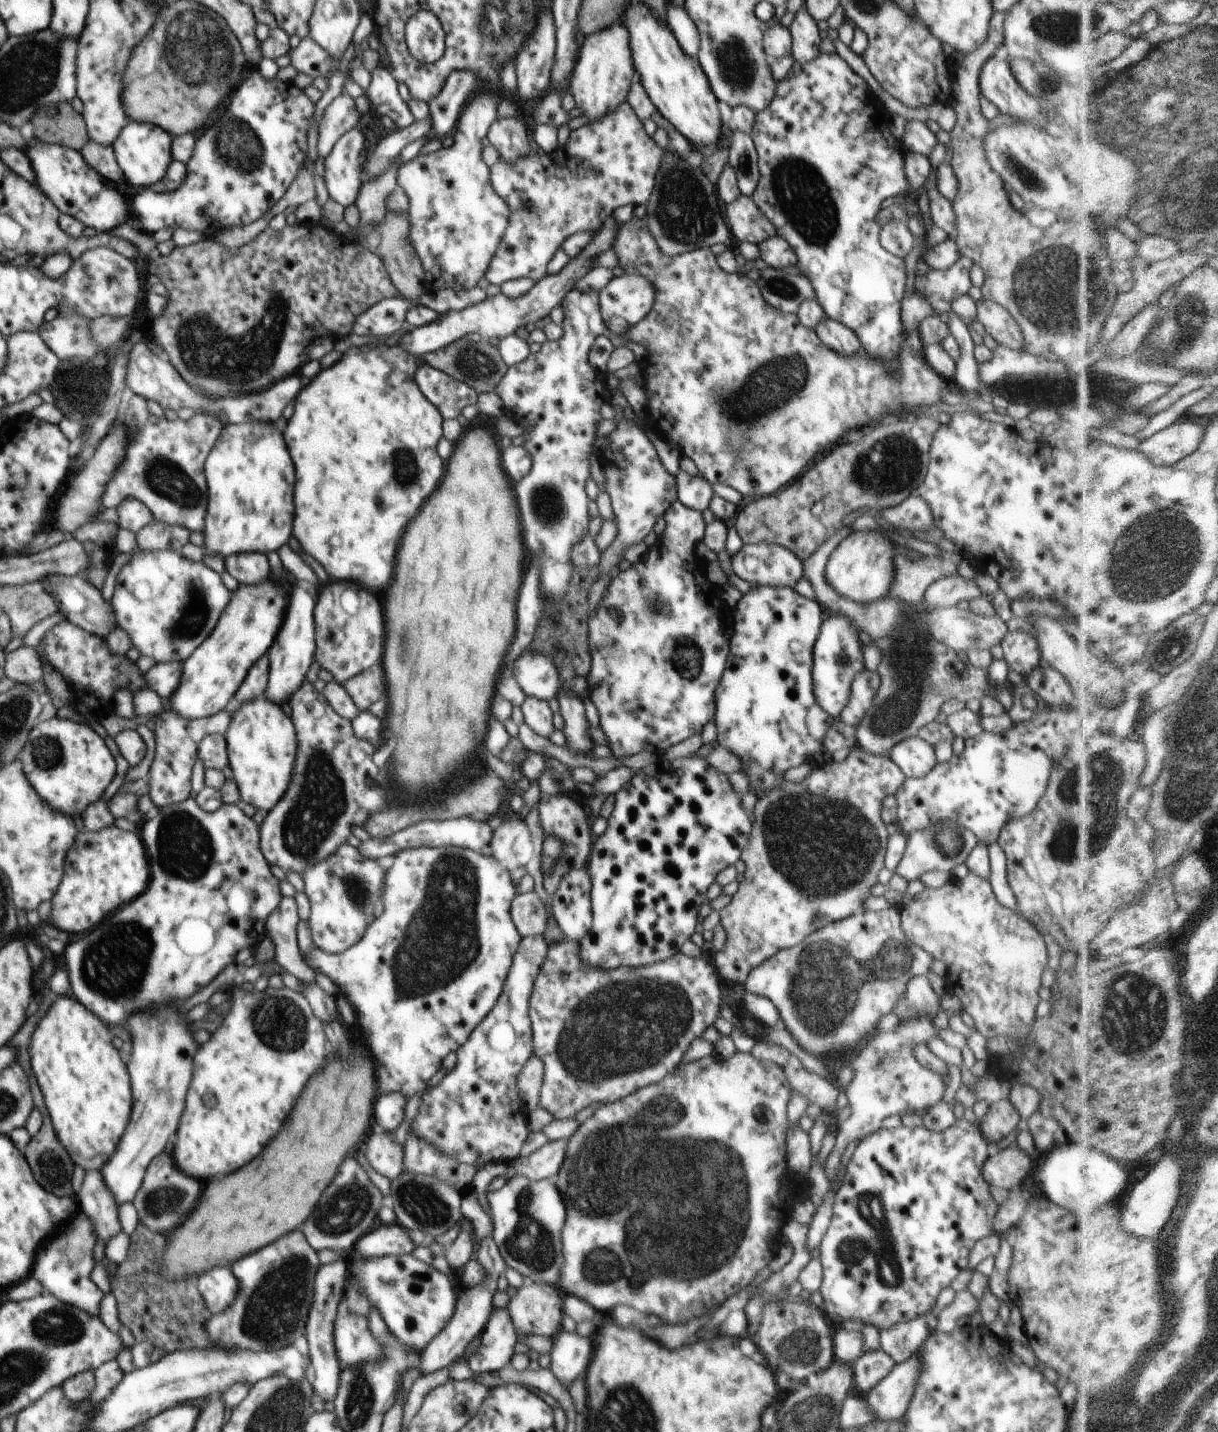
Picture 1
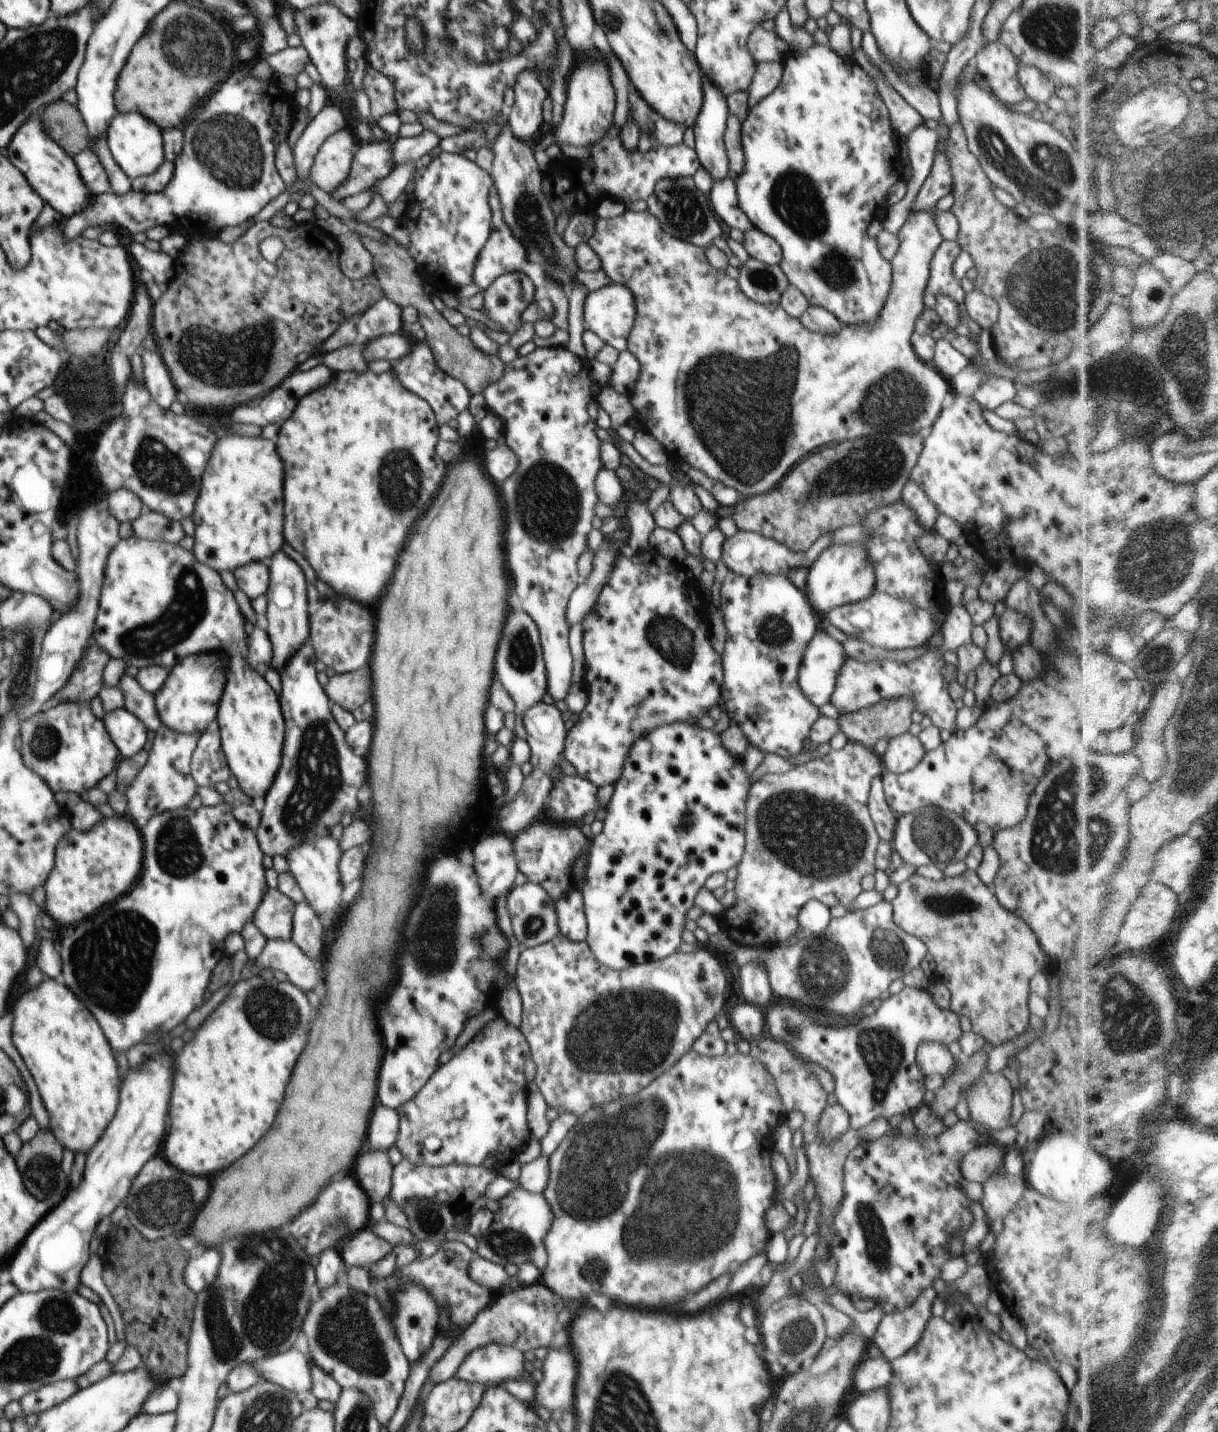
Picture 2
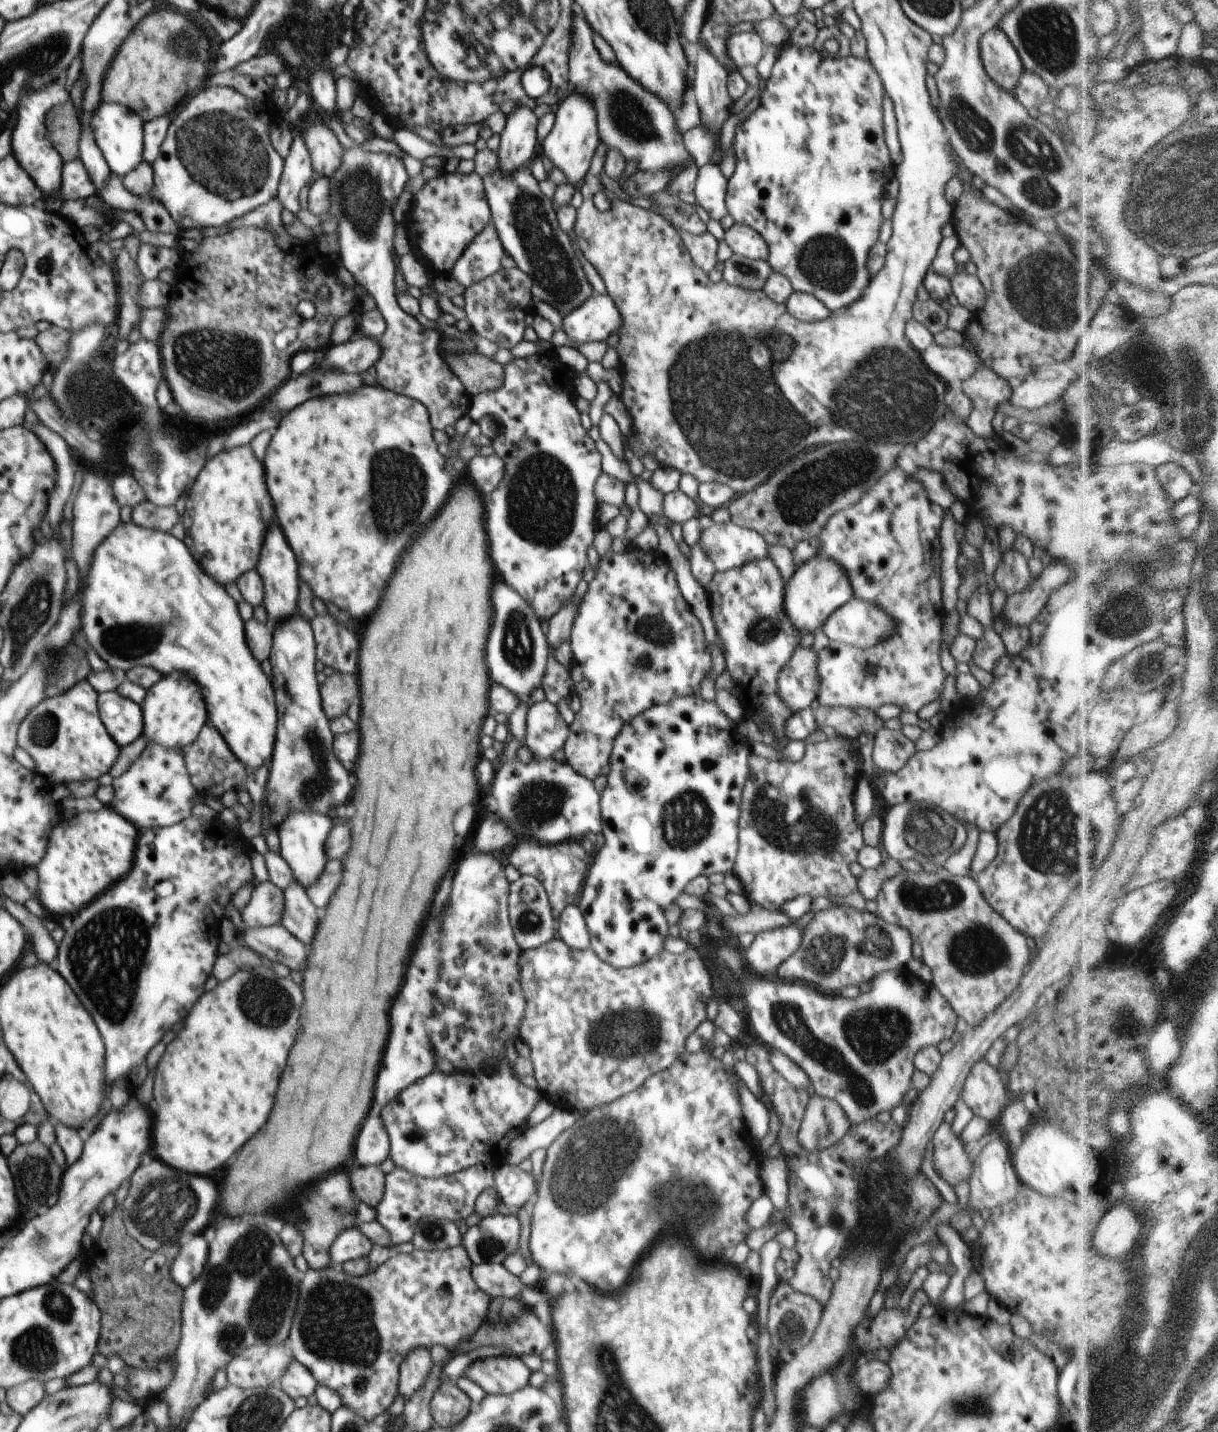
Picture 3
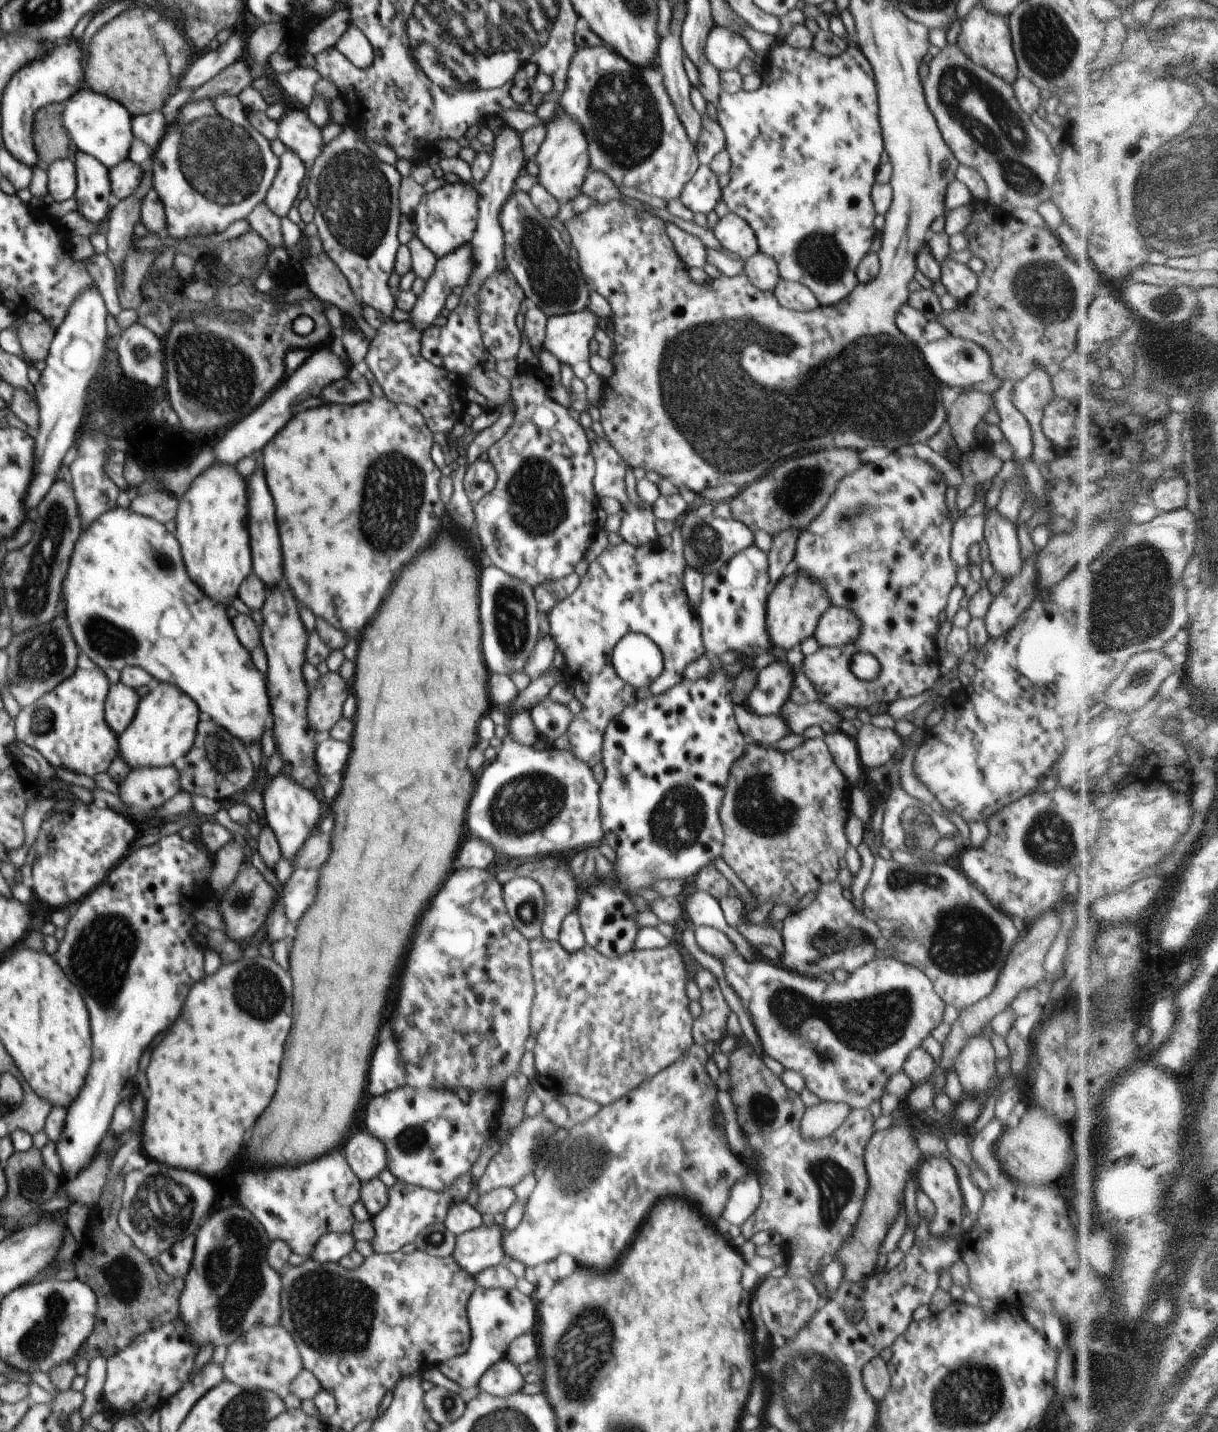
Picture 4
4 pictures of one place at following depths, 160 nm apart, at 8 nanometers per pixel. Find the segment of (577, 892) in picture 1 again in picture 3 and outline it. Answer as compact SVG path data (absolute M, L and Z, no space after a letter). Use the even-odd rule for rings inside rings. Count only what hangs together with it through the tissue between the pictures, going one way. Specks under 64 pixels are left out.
M577 904L566 906L557 920L557 937L571 949L590 948L589 932L584 915Z

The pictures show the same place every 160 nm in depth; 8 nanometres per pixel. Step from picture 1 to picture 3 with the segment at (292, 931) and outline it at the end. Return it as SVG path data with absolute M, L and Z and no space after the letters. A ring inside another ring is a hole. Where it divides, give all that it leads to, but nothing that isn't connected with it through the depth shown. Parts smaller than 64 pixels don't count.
M271 881L257 882L244 911L233 916L244 928L269 927L281 924L284 909L283 890Z

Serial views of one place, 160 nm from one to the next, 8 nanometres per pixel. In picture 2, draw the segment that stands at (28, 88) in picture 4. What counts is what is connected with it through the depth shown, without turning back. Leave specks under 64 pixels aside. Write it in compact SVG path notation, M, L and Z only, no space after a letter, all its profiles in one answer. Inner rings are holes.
M40 113L32 114L16 131L11 143L7 146L10 162L20 169L29 180L32 188L42 197L42 200L59 214L71 217L81 213L89 206L94 194L79 175L76 163L63 148L60 148L44 130Z

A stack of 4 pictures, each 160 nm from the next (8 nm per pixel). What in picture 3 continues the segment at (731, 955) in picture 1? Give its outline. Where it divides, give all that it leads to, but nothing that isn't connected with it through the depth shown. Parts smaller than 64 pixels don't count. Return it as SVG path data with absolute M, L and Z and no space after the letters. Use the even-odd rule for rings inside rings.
M842 735L832 737L826 741L803 745L805 756L800 762L782 762L782 760L768 760L751 753L749 756L750 776L746 781L742 793L742 814L740 814L739 828L739 847L737 857L734 863L733 874L738 878L743 888L744 896L758 906L766 910L781 910L785 902L792 900L800 895L811 896L813 899L818 896L850 896L858 892L856 885L857 878L850 871L850 864L857 861L859 850L864 846L862 839L862 827L858 824L855 817L854 793L856 790L857 780L860 778L862 771L862 761L857 749L856 742L847 739Z

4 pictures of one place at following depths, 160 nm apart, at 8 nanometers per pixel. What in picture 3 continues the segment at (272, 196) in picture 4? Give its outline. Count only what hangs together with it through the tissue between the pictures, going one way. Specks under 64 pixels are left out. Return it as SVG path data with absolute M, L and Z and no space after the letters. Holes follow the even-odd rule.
M296 133L291 144L289 155L283 162L283 173L279 182L276 198L283 204L283 208L295 215L301 209L298 196L304 186L312 180L314 169L308 147L303 136Z

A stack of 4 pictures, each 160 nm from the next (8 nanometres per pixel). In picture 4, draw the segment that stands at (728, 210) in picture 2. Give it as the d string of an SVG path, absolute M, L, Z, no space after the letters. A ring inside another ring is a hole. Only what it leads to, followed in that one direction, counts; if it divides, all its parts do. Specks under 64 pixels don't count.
M700 165L693 179L682 189L679 198L693 213L708 214L721 201L718 177L708 165Z

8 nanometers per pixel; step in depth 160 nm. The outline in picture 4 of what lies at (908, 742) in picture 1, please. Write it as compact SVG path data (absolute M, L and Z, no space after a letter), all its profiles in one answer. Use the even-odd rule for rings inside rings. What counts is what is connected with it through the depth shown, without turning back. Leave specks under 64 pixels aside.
M870 723L859 724L856 737L858 752L865 771L890 765L902 747L902 739L894 729L883 729Z

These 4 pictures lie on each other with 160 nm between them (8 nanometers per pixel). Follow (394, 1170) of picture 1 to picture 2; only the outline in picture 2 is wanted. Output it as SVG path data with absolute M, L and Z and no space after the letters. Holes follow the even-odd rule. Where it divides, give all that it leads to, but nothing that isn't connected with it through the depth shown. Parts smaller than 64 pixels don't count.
M364 1149L356 1158L358 1184L372 1203L382 1203L391 1191L393 1165L387 1151Z

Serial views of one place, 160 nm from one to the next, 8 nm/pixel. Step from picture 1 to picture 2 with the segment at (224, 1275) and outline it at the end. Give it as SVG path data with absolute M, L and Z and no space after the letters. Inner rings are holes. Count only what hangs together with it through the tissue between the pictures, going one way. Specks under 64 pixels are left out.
M204 1250L198 1258L190 1258L184 1276L186 1284L198 1295L210 1290L217 1279L220 1254L216 1250Z

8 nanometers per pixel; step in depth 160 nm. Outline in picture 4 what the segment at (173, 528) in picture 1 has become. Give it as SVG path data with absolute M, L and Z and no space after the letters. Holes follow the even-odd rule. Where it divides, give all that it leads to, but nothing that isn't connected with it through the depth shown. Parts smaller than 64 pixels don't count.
M166 491L140 492L133 495L129 509L166 524L175 519L178 505L179 499Z

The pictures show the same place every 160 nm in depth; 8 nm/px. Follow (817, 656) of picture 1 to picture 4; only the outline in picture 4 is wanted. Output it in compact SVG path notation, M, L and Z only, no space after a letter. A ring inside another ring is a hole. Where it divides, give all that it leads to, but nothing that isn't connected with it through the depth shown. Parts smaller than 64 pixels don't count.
M775 661L758 673L756 686L746 701L757 715L780 715L789 701L795 674L786 661Z

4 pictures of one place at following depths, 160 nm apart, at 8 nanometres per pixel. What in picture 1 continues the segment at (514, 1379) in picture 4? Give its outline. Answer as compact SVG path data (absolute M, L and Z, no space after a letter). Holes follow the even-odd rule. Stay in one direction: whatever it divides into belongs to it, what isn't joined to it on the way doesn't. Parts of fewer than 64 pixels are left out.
M494 1308L482 1333L477 1352L468 1359L474 1375L498 1371L511 1362L517 1343L508 1308Z

